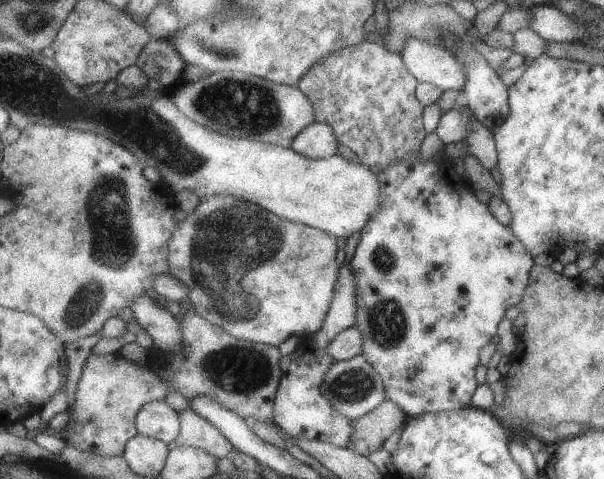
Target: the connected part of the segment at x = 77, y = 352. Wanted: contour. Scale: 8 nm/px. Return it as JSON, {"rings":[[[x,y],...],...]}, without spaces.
{"rings":[[[102,332],[89,335],[83,339],[77,339],[73,343],[67,343],[67,355],[69,355],[68,375],[69,383],[65,386],[68,396],[68,408],[73,408],[75,413],[75,399],[77,399],[77,391],[79,389],[79,382],[81,380],[85,361],[92,355],[92,348],[103,337]]]}

